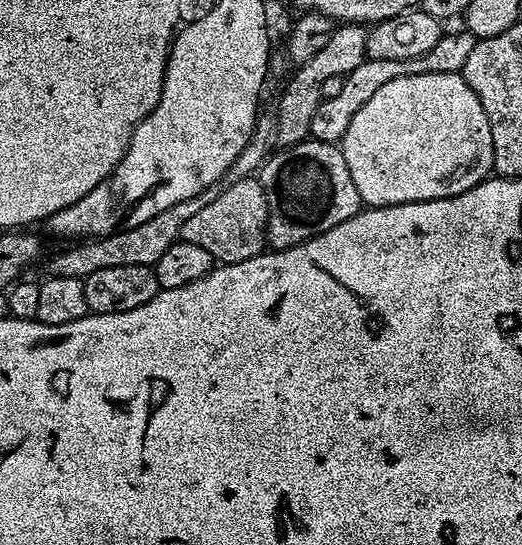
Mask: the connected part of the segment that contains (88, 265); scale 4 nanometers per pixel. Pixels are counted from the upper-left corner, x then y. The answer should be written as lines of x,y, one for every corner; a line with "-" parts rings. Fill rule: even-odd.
219,185
206,188
198,192
190,200
182,200
182,204
174,204
166,208
166,212
158,212
158,216
150,216
146,224
138,224
134,228
117,230
114,234
105,234
102,238
81,241
79,244
72,244
69,250
60,250
56,254
56,259
52,262
52,270
58,276
74,276
83,280
90,276
90,272
98,272
102,268
119,268
122,264
142,264
143,266
155,267
158,260
162,260
162,252
170,248
178,241
182,232
182,224
194,216
194,212
199,212
201,208
206,208
214,196
221,192

